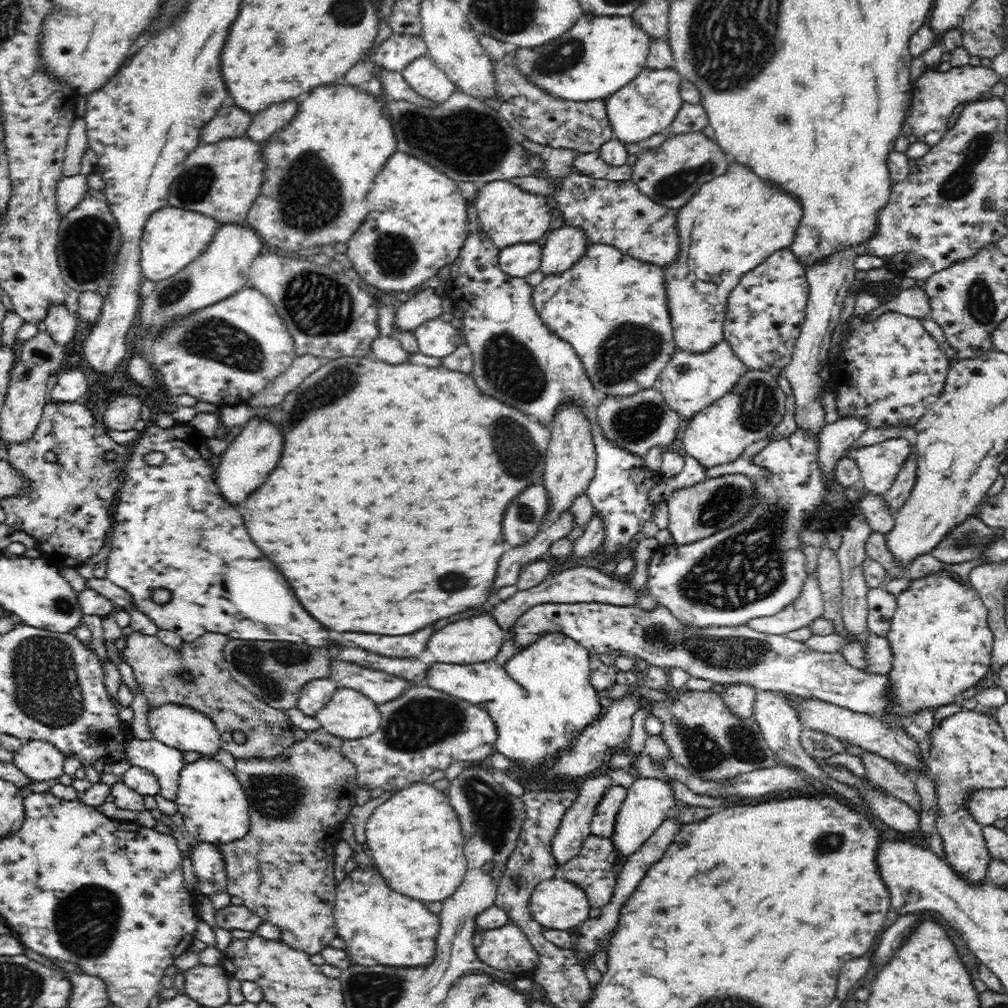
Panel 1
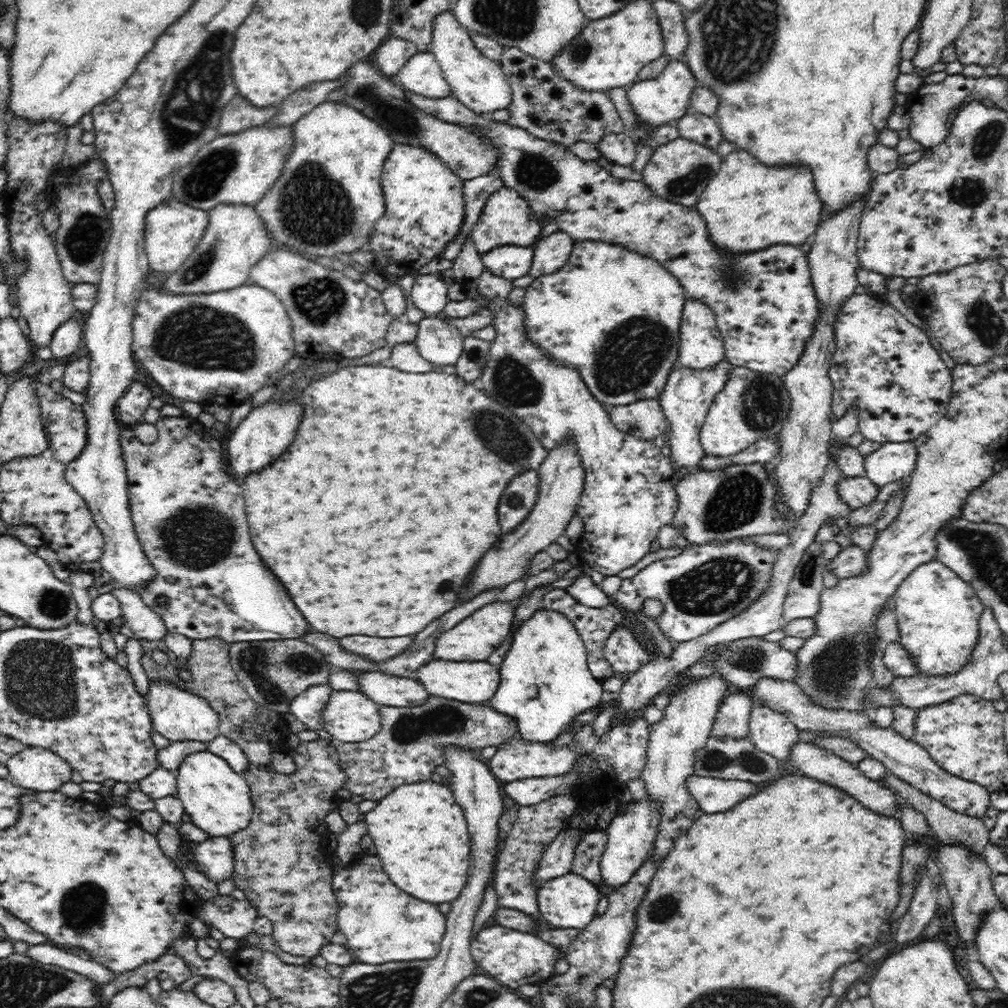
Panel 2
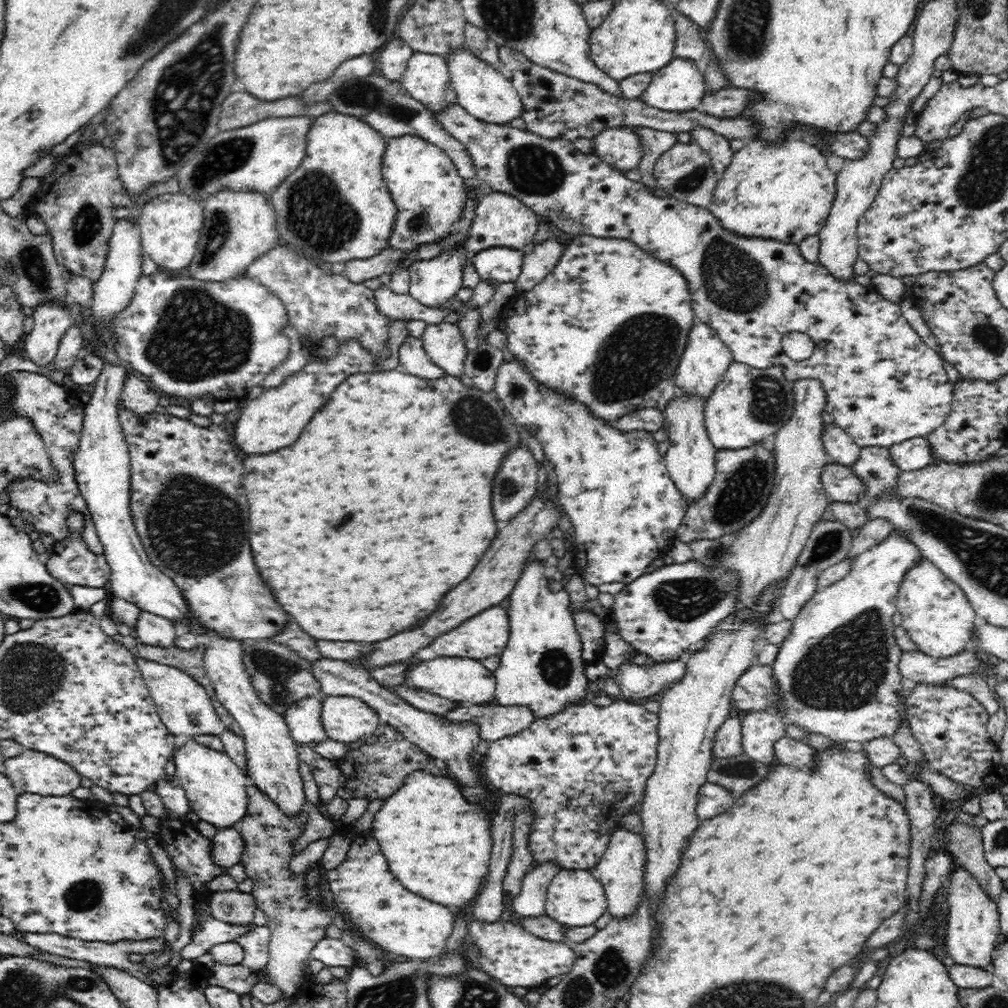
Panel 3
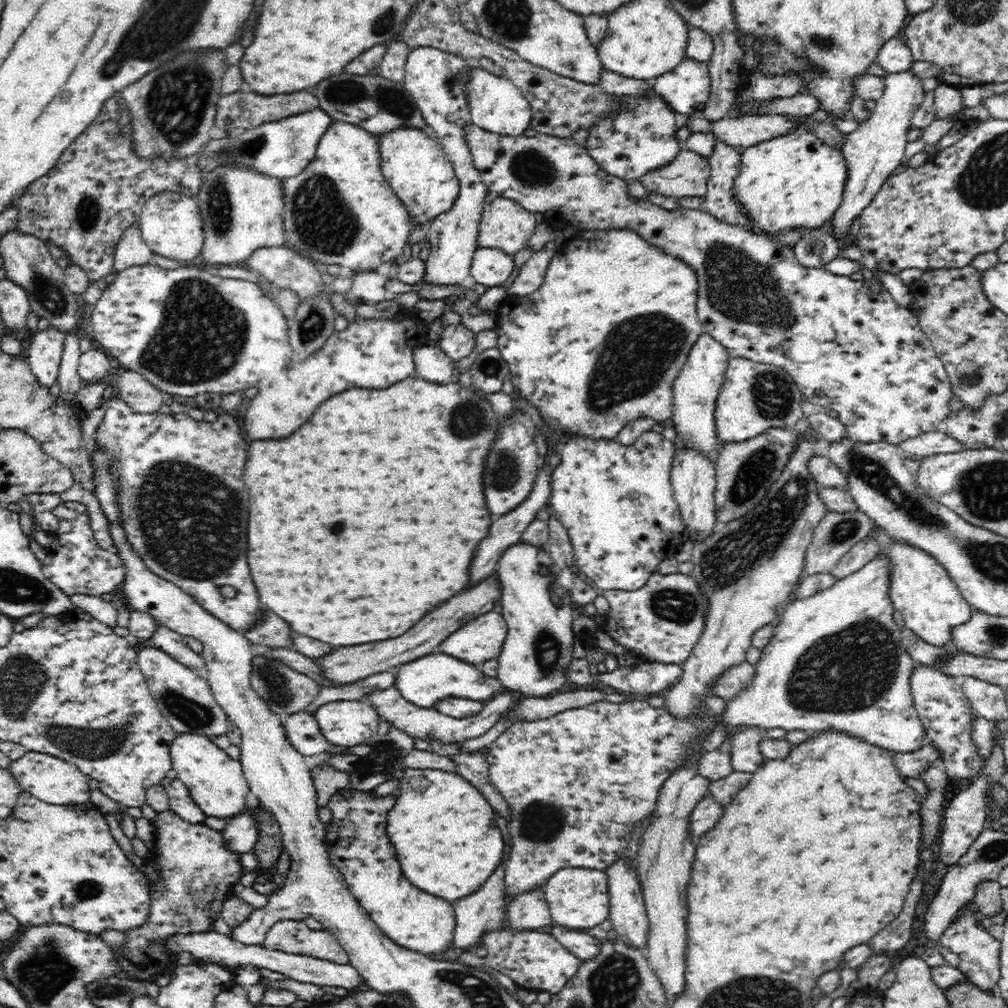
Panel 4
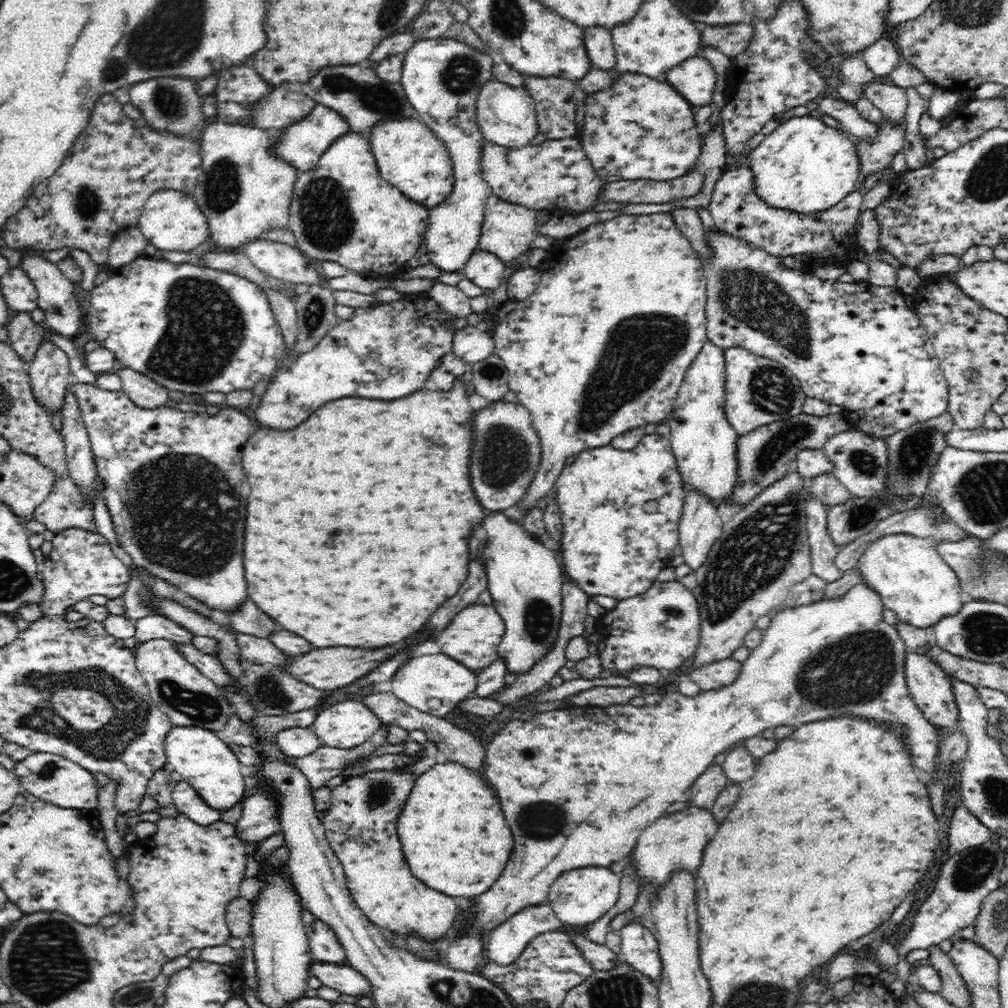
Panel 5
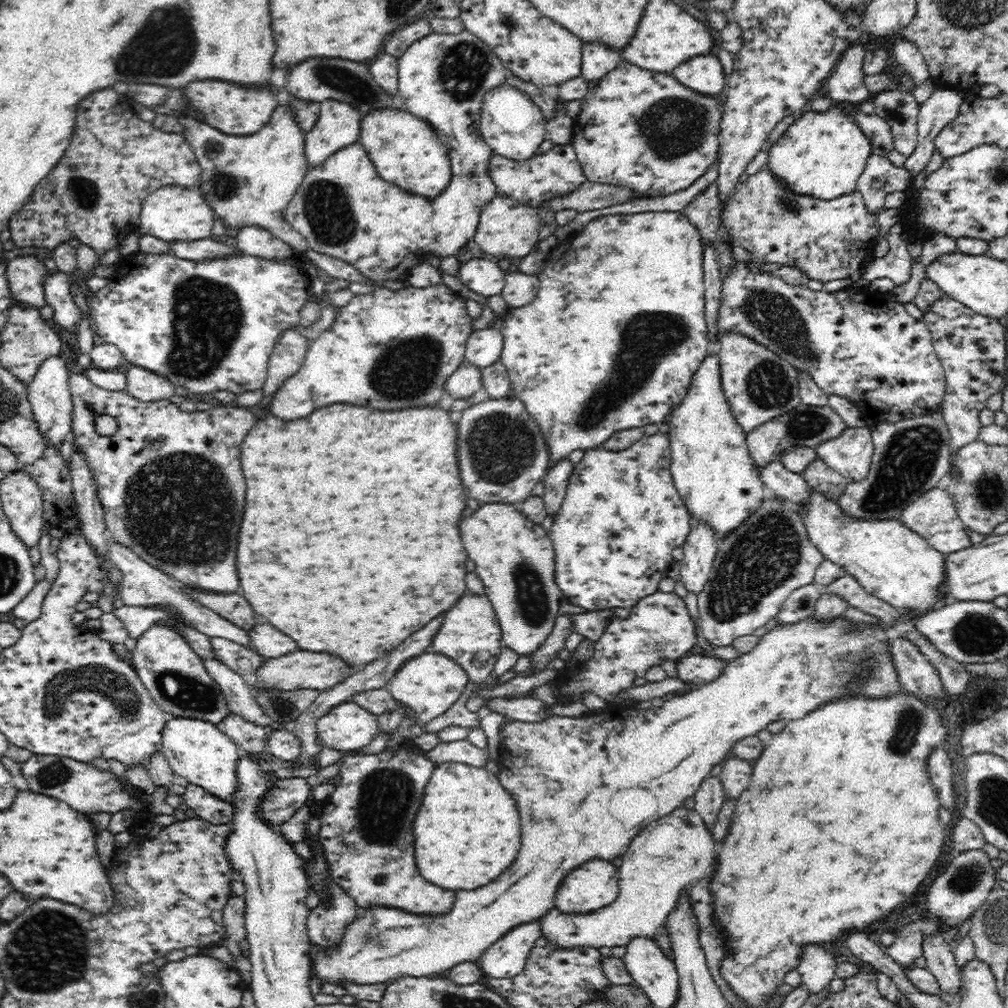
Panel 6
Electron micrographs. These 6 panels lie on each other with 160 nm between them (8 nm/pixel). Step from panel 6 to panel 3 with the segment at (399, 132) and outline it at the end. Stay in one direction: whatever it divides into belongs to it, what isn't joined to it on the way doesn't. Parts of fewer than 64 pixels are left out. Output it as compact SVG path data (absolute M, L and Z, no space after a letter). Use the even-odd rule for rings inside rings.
M412 134L386 140L382 175L398 214L389 246L396 250L416 250L418 244L436 243L451 233L459 221L467 198L466 180L458 175L445 150Z

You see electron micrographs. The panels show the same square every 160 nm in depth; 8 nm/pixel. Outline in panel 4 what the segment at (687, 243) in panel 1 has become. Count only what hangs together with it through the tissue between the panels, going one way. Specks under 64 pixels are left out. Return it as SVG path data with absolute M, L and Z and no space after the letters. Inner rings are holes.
M805 123L796 124L794 130L765 140L754 146L746 147L742 153L742 170L734 182L734 195L747 210L749 218L764 231L778 233L788 229L818 229L822 227L842 204L846 180L848 180L848 164L840 148L822 142ZM702 333L692 345L688 358L673 384L673 415L669 423L676 431L678 449L692 449L708 457L718 452L720 441L715 421L717 396L722 388L731 356L726 347L714 340L708 333Z

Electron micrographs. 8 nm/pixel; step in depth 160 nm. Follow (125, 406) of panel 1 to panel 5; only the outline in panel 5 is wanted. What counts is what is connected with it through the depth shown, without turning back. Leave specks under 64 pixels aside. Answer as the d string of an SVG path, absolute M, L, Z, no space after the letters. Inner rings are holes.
M122 368L117 374L121 378L121 390L140 408L158 408L169 399L167 388L132 368Z

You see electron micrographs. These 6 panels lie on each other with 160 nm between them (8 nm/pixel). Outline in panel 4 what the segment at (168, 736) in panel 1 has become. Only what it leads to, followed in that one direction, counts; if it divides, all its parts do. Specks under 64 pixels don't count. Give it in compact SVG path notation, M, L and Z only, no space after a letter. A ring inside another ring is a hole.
M142 643L137 648L139 668L146 677L159 712L177 733L205 734L210 737L226 734L230 724L229 717L215 700L207 680L196 676L190 667L174 660L162 649L152 646L151 643Z

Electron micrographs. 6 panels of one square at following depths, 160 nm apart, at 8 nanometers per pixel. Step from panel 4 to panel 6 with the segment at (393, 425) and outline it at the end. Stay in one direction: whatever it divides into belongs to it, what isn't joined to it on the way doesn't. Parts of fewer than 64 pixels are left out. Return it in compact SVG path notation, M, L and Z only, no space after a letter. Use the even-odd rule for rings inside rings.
M334 404L316 410L314 414L284 422L280 418L268 416L258 420L242 444L242 470L246 476L246 510L238 534L238 578L244 590L244 598L252 608L266 616L266 620L294 638L300 650L328 652L346 660L350 666L364 668L370 660L376 660L390 650L394 650L404 638L422 630L432 618L438 618L442 612L450 610L460 596L466 592L466 550L460 544L458 522L466 508L466 496L458 474L456 460L456 422L455 416L442 408L408 408L398 412L380 412L352 404Z

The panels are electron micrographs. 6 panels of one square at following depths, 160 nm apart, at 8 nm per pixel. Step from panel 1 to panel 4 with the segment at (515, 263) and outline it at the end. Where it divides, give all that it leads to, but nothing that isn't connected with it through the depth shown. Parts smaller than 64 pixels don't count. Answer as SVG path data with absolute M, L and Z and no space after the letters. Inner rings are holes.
M478 247L473 254L469 274L485 288L503 284L514 270L512 255L500 249Z

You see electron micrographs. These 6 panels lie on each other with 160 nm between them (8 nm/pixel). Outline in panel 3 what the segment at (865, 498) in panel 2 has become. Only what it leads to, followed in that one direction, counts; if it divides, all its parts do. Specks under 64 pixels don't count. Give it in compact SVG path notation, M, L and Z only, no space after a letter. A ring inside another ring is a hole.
M832 460L822 468L820 480L831 501L860 502L864 494L864 487L852 469Z

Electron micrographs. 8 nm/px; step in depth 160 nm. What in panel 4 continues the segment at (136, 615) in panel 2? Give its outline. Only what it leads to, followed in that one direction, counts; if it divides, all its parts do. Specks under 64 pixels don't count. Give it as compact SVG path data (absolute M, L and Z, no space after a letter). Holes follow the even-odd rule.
M162 623L157 626L156 632L152 635L149 643L162 649L162 651L186 667L202 669L206 666L206 661L204 661L202 654L196 653L190 648L184 635L170 630Z

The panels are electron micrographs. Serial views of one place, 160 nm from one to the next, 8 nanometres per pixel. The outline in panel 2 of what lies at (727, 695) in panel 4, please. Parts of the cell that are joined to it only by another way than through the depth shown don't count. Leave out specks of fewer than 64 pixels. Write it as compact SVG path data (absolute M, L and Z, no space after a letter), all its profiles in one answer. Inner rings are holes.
M763 677L756 685L750 686L744 692L753 698L755 705L762 704L779 714L784 714L798 727L799 731L816 730L816 732L839 734L842 738L857 742L858 746L861 746L870 757L882 762L892 775L952 810L980 819L988 810L989 792L984 787L946 773L946 770L932 759L928 751L918 745L916 741L904 739L892 728L876 727L872 723L872 714L855 714L848 710L827 710L811 702L794 681Z

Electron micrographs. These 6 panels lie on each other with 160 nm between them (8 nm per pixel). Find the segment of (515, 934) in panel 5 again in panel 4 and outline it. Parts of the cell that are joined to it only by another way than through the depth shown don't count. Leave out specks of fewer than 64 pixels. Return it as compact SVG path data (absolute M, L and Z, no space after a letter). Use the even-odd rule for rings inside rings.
M542 888L514 897L506 907L504 926L512 933L536 931L538 928L554 925Z

